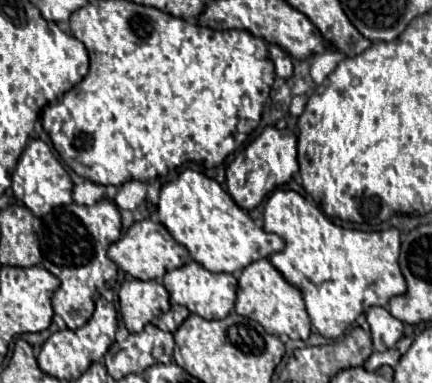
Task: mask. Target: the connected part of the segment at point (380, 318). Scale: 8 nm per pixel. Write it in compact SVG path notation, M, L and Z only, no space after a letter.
M373 307L367 311L367 323L371 325L373 347L375 351L393 349L395 343L403 337L403 323L395 319L387 309Z

